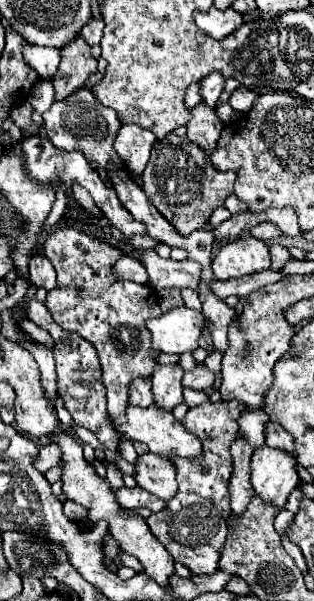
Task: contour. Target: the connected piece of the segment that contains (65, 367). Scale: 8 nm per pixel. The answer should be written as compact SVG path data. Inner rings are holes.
M36 298L28 300L26 310L28 310L28 318L34 324L38 324L40 328L48 330L52 334L52 338L56 340L54 354L58 356L58 394L62 396L64 406L70 412L72 420L76 424L88 428L90 432L94 432L96 438L104 446L116 450L118 442L120 442L120 436L110 428L110 424L106 424L106 390L104 390L104 384L100 380L102 372L100 372L100 360L98 360L98 354L96 354L96 348L88 340L78 336L76 332L66 332L64 328L58 328L58 324L54 324L46 306L40 304Z

